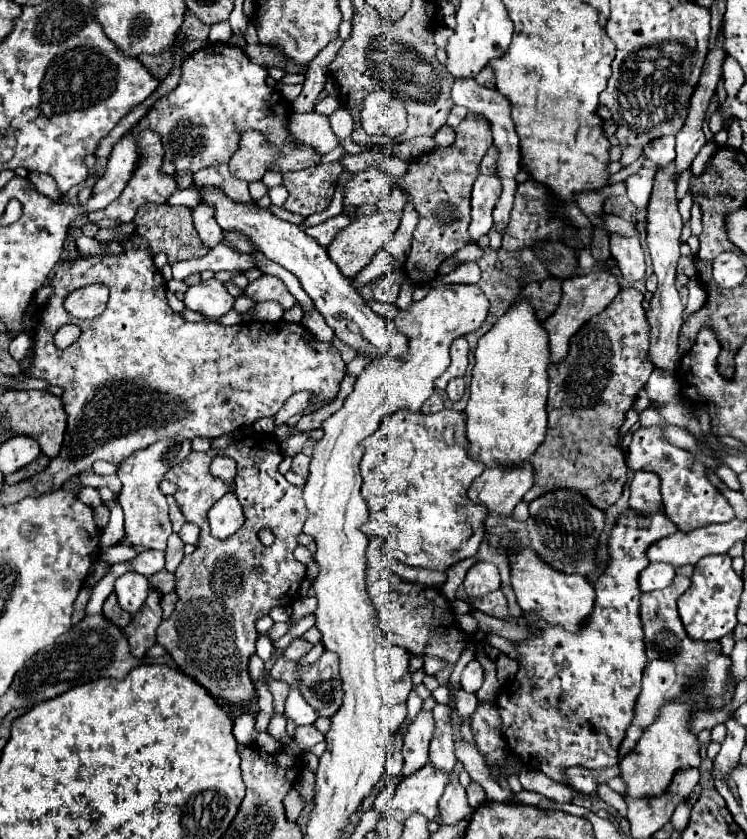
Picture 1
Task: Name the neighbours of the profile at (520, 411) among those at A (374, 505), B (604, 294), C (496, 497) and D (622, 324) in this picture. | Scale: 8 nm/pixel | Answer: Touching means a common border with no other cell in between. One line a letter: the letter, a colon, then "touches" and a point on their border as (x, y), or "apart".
A: touches (467, 443)
B: touches (547, 341)
C: touches (506, 469)
D: touches (546, 412)

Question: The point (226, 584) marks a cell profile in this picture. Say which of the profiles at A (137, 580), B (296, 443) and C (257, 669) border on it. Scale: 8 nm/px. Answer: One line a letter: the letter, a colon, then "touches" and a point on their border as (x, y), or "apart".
A: apart
B: touches (280, 449)
C: touches (248, 668)

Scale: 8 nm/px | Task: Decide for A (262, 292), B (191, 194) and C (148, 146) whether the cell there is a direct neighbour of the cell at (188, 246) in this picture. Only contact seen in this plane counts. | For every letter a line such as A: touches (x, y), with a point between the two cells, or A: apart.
A: apart
B: touches (178, 205)
C: touches (145, 204)

